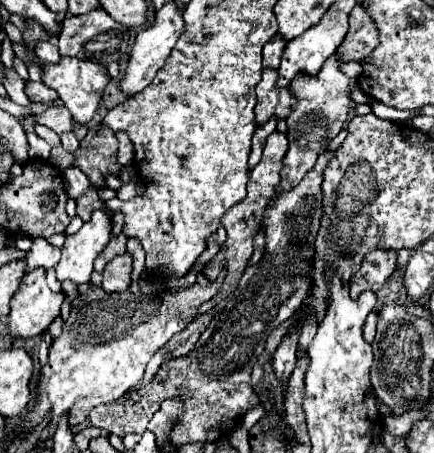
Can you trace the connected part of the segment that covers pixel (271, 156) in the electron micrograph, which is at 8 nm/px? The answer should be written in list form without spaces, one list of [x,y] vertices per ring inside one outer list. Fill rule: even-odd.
[[[274,131],[264,145],[264,153],[260,163],[250,171],[250,185],[248,185],[248,195],[236,203],[234,207],[230,207],[226,211],[226,215],[222,217],[222,225],[228,233],[228,241],[222,245],[224,251],[224,261],[226,261],[226,279],[224,279],[224,287],[230,291],[236,291],[240,277],[244,275],[244,269],[248,265],[248,259],[252,255],[252,237],[258,233],[260,223],[262,223],[262,215],[266,211],[266,207],[272,203],[274,199],[274,185],[280,183],[280,171],[282,171],[282,159],[288,151],[288,139],[284,133]]]

